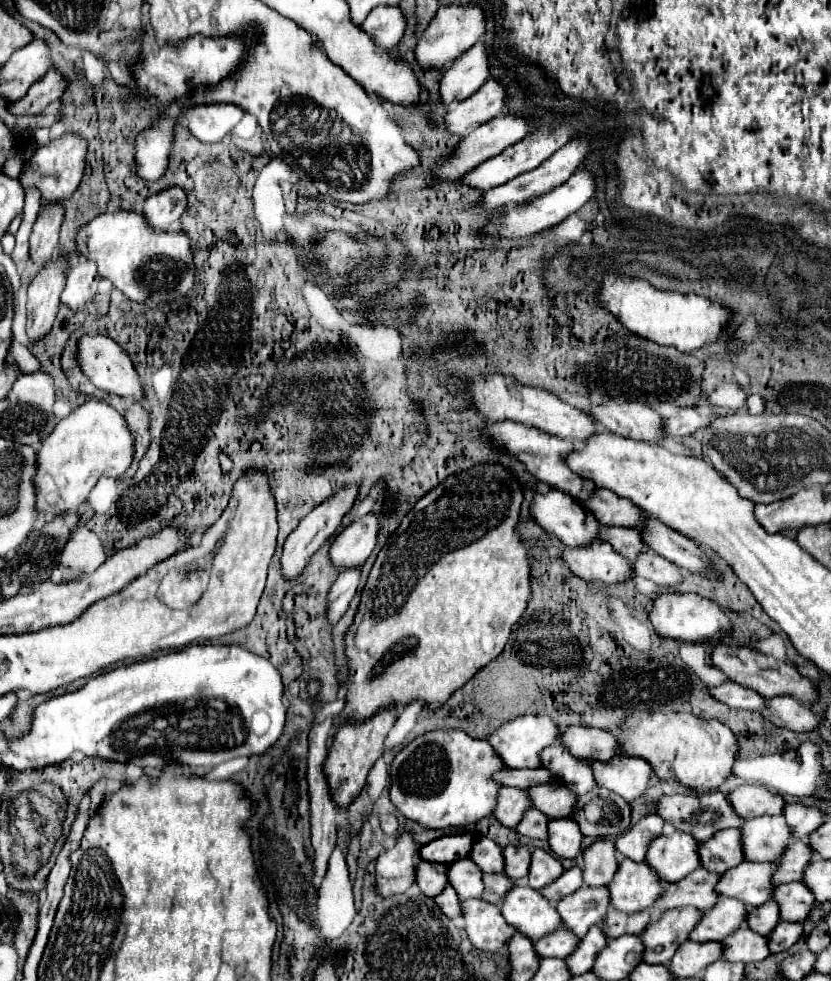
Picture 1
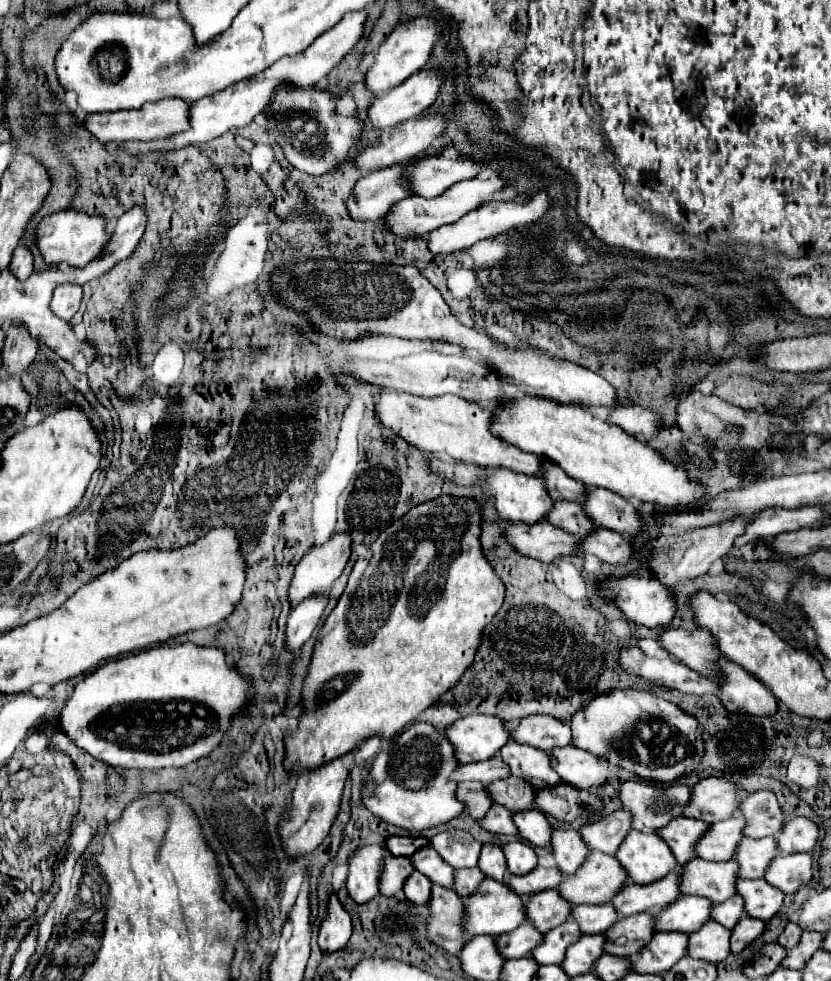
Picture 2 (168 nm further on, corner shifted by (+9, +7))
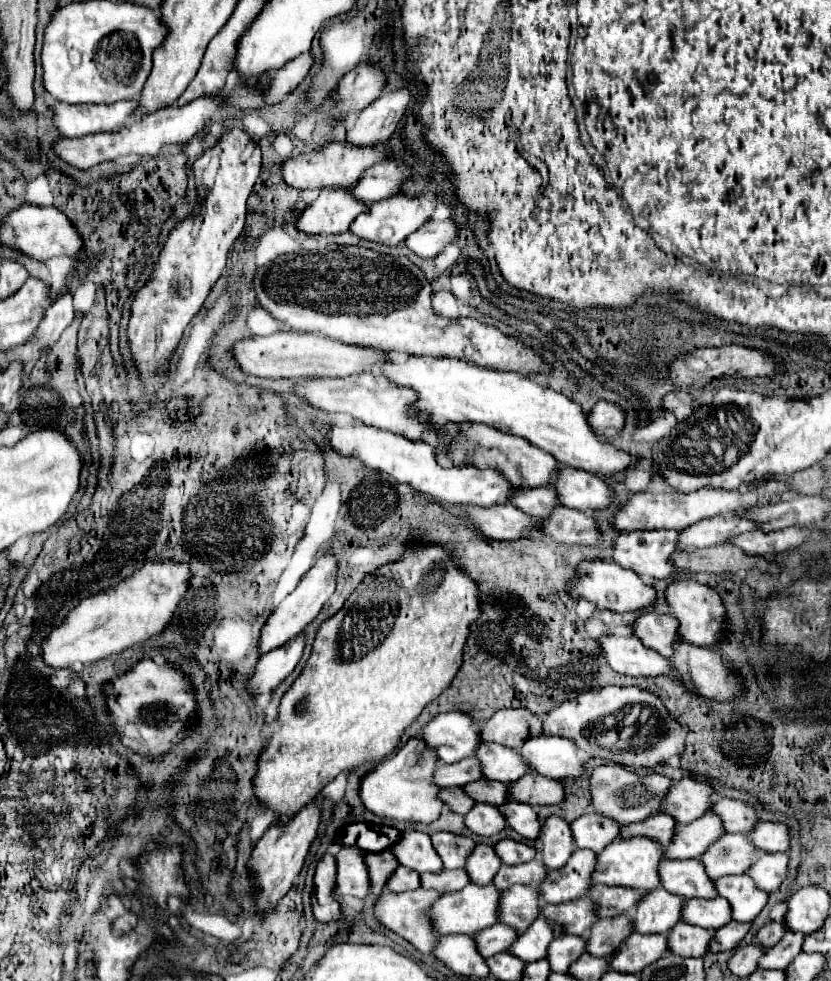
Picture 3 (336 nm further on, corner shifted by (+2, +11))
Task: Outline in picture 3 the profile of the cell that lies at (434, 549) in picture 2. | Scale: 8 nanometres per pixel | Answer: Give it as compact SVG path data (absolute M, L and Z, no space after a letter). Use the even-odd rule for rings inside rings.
M441 546L407 550L401 560L391 562L391 564L387 564L387 566L383 566L383 568L379 568L373 574L369 574L369 576L363 578L363 582L357 586L355 594L349 596L349 600L345 602L345 606L335 616L327 618L319 626L315 642L313 642L311 656L309 656L303 672L297 676L297 680L293 682L293 686L281 698L279 714L277 714L277 722L281 724L281 728L267 740L263 752L259 754L257 774L253 778L253 792L255 792L255 798L267 810L275 812L275 822L277 824L285 824L305 804L311 804L311 800L315 800L317 794L325 788L325 784L331 782L331 780L335 780L343 770L359 768L365 762L375 762L375 760L381 760L381 758L389 756L391 752L395 752L395 748L399 744L399 736L403 734L403 730L421 714L421 710L431 700L435 700L451 684L451 680L459 672L459 668L461 668L461 656L463 656L463 644L465 644L467 634L469 634L469 624L479 616L479 612L481 612L481 602L479 602L479 590L477 590L475 582L449 560L449 554L443 552Z

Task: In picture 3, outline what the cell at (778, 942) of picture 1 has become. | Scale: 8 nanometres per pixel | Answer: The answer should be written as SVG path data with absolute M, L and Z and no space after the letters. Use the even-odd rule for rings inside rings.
M727 922L727 926L721 926L719 930L715 930L715 934L711 938L711 946L707 946L707 952L715 954L715 952L731 950L745 938L747 932L749 932L749 924Z

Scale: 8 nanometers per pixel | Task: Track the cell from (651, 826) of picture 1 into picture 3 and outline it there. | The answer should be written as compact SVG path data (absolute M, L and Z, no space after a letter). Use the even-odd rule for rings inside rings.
M595 812L583 814L569 826L577 848L589 848L589 850L595 850L597 854L599 850L603 850L603 846L619 838L619 824Z

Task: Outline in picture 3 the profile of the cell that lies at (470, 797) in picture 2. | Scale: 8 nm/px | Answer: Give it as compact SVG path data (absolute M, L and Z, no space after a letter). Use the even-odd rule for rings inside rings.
M459 786L457 788L443 788L443 790L439 790L439 800L445 806L449 806L449 810L453 810L455 814L461 814L461 816L465 816L473 808L473 804L475 804L475 800L469 798L463 792L463 788L459 788Z

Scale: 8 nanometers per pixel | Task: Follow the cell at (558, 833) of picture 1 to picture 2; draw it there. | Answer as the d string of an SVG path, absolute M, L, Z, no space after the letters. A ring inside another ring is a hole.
M526 810L514 814L514 822L518 826L518 832L522 838L526 838L532 846L550 846L552 836L552 824L548 822L546 814L540 814L540 810Z

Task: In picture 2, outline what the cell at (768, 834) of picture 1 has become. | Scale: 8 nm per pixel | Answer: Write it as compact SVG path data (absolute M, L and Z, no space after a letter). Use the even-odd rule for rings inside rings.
M732 816L716 822L696 846L696 854L704 860L734 860L736 846L744 840L744 816Z

